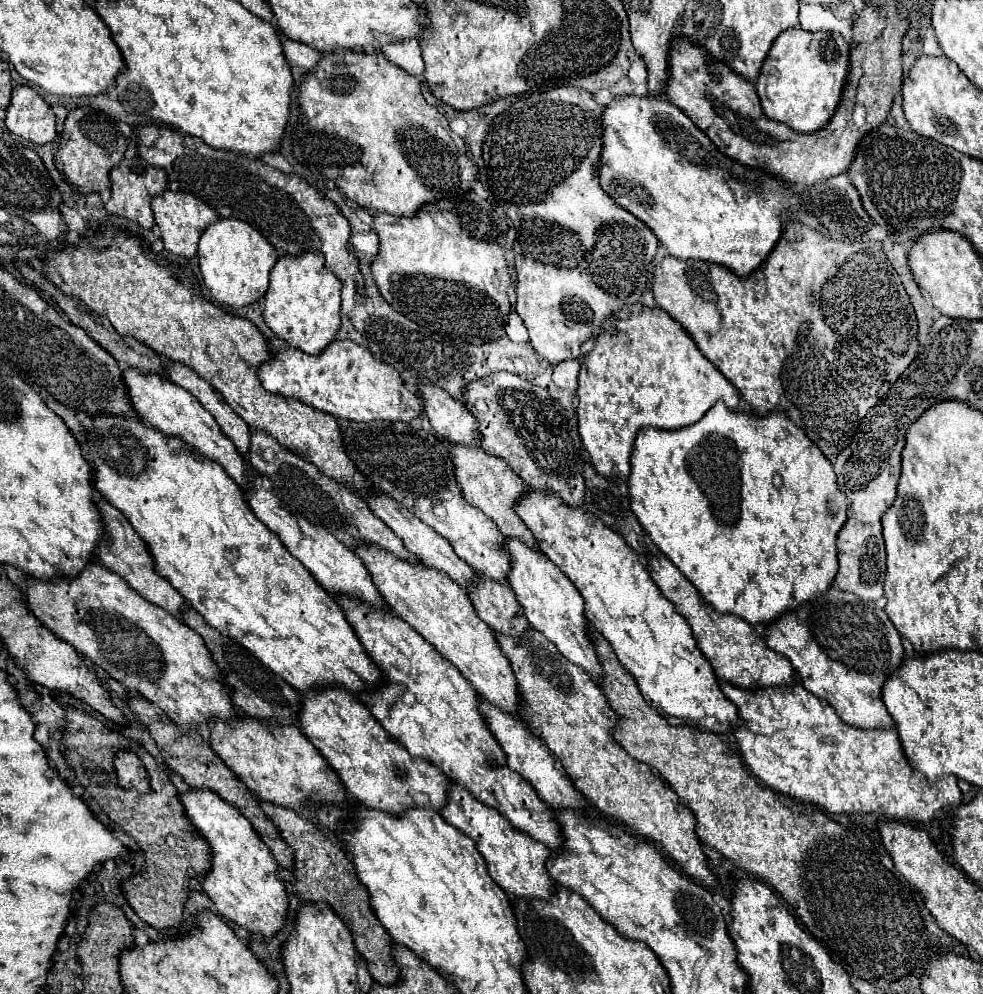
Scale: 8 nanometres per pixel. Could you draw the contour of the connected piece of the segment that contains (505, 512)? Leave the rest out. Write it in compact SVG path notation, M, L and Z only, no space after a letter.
M453 445L453 455L455 455L455 459L453 459L455 461L455 475L459 481L459 487L463 487L465 501L469 505L481 509L489 519L493 519L503 535L519 539L527 547L531 547L533 551L539 551L539 545L537 545L533 533L519 519L519 515L515 511L515 507L519 505L519 499L529 493L529 485L517 473L513 473L513 469L507 467L507 463L503 463L497 457L487 455L483 449Z

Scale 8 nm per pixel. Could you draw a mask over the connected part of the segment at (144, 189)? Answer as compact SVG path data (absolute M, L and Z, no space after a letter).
M139 157L123 159L115 169L111 169L111 185L113 185L111 187L111 199L105 203L107 213L127 217L129 221L141 225L143 229L151 229L155 225L151 201L153 201L153 197L167 191L167 175L165 175L165 171L159 169L159 167L147 165L147 161L143 161Z

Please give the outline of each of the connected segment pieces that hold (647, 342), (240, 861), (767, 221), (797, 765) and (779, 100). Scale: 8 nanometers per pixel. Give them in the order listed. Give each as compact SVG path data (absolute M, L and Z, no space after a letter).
M643 309L639 315L621 319L611 331L597 337L595 349L585 357L579 373L577 387L577 417L583 447L591 455L593 469L607 479L627 481L631 475L631 453L637 433L645 427L657 429L681 429L697 423L717 401L723 401L727 409L737 409L739 391L729 383L711 361L697 349L693 339L673 321L663 309Z
M189 789L179 795L179 801L185 809L187 819L193 823L195 833L205 839L207 845L211 845L209 869L197 879L203 891L217 905L223 917L263 937L275 935L285 923L289 901L285 887L277 877L279 865L269 847L259 839L259 835L239 813L239 809L231 807L211 789Z
M617 97L607 105L607 113L603 113L603 127L605 127L603 129L603 163L601 163L601 169L599 169L601 187L623 209L627 209L629 213L639 217L655 233L655 237L667 249L667 253L677 257L677 259L699 259L699 261L707 261L707 263L719 263L721 267L727 267L729 271L733 271L737 277L749 277L753 271L757 271L767 261L771 251L777 247L779 239L783 237L785 223L787 221L797 221L797 213L805 213L805 215L811 213L811 211L807 211L809 203L801 197L803 193L797 191L797 185L789 185L783 179L775 177L773 173L767 173L767 171L761 171L761 169L753 169L753 167L747 169L747 165L741 165L735 159L731 159L729 155L723 155L721 149L683 111L677 109L677 105L673 105L665 99Z
M721 681L721 689L737 705L745 721L743 727L735 729L735 739L741 747L745 765L755 777L759 777L767 787L775 791L819 805L823 811L835 815L881 813L887 815L887 819L907 823L931 823L937 811L957 807L962 803L963 797L956 777L942 777L931 785L921 771L911 767L903 753L899 733L895 729L865 731L851 727L839 719L839 715L827 701L809 693L801 683L795 683L793 687L769 687L759 691L747 691Z
M799 27L787 29L775 39L755 83L763 113L797 133L815 133L831 121L847 85L847 71L849 45L843 37L833 33L807 33Z

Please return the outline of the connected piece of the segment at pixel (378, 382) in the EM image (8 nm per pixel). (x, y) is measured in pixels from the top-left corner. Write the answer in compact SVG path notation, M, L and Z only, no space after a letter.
M349 339L333 341L319 355L307 355L293 347L275 349L273 361L263 363L259 379L267 391L293 397L337 419L411 423L423 411L421 397L403 385L403 379L391 365L375 359L367 349Z

